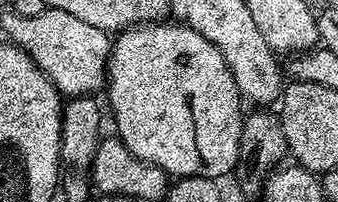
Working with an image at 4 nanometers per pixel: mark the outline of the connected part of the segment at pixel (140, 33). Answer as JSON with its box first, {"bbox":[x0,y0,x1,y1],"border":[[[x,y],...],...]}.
{"bbox":[108,21,244,181],"border":[[[155,21],[144,23],[139,26],[132,26],[127,30],[123,30],[121,34],[113,40],[112,50],[110,53],[110,66],[108,68],[108,92],[110,91],[110,107],[108,103],[108,111],[114,114],[114,123],[118,126],[116,131],[117,138],[135,157],[142,160],[143,163],[151,163],[153,167],[164,169],[167,175],[171,177],[208,177],[215,181],[221,180],[221,175],[226,175],[230,170],[234,171],[239,166],[239,151],[241,149],[241,131],[242,120],[244,118],[244,110],[242,104],[244,99],[239,94],[236,81],[230,72],[228,65],[225,63],[224,57],[220,53],[220,49],[202,37],[190,26],[183,25],[181,22],[170,23],[171,21]]]}

